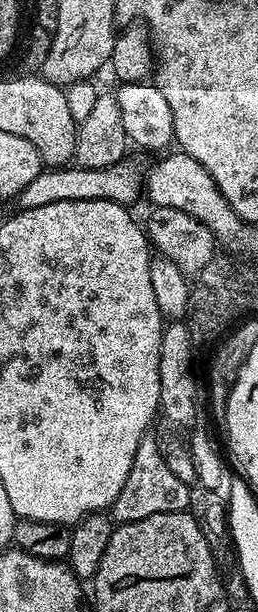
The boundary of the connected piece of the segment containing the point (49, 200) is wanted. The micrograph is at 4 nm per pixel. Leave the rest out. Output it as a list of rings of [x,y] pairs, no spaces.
[[[122,160],[108,166],[107,168],[83,168],[76,164],[66,165],[64,168],[45,168],[42,169],[39,176],[35,176],[35,180],[31,180],[31,184],[27,184],[27,188],[23,188],[19,195],[20,209],[30,210],[31,208],[44,208],[46,204],[59,204],[59,200],[111,200],[119,205],[129,208],[137,197],[142,197],[143,183],[145,181],[146,171],[141,170],[141,166],[137,162],[129,162],[130,160]]]

